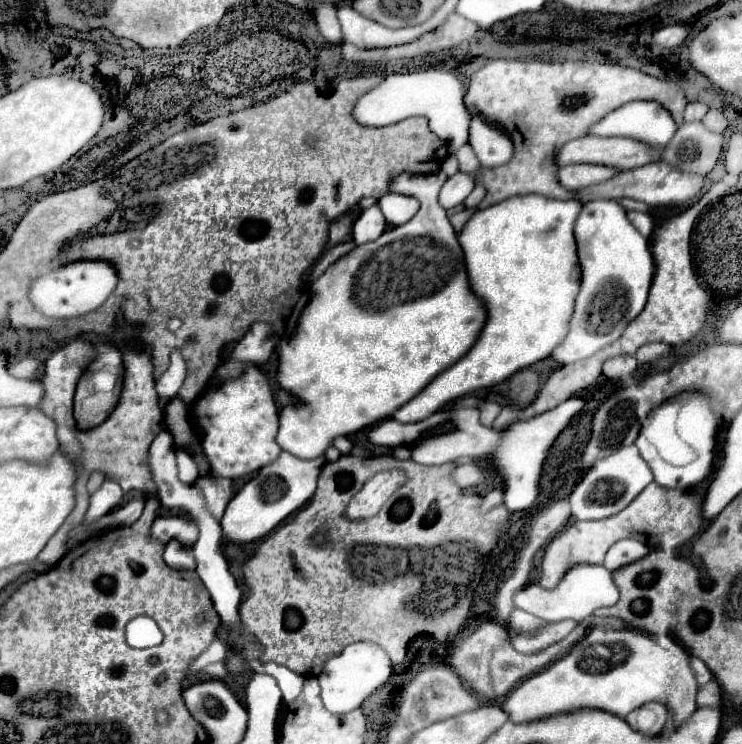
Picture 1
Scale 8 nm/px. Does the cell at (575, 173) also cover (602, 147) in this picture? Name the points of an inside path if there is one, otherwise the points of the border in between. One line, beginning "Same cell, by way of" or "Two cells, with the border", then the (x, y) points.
Two cells, with the border (559, 167), (569, 166), (570, 164), (591, 164), (607, 166), (617, 171)

